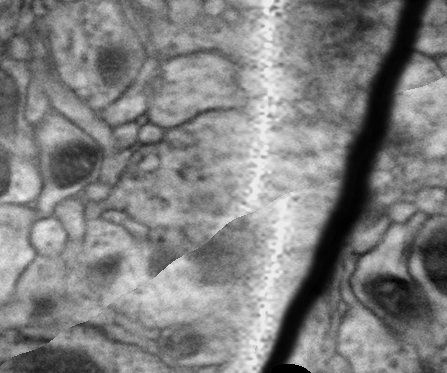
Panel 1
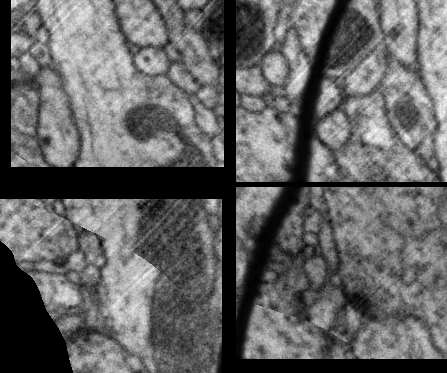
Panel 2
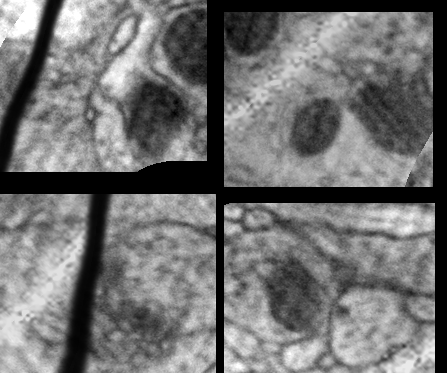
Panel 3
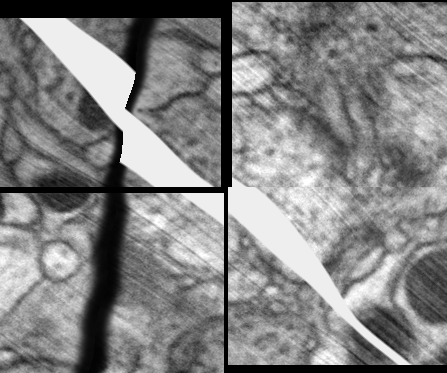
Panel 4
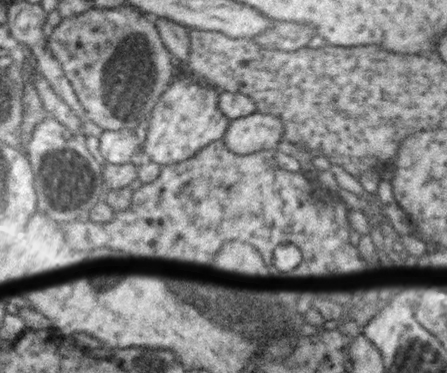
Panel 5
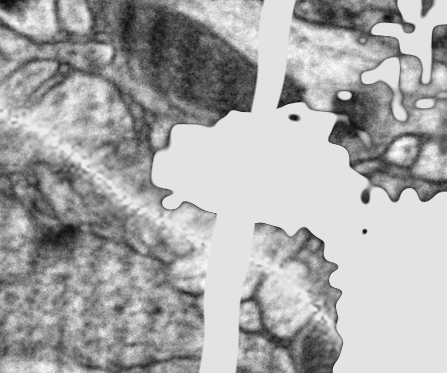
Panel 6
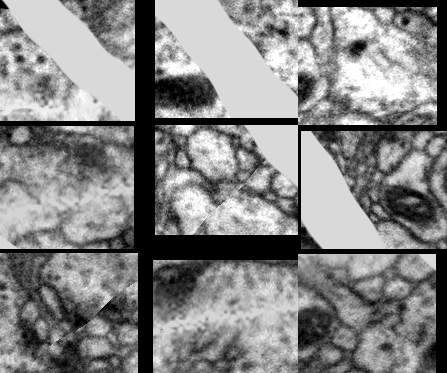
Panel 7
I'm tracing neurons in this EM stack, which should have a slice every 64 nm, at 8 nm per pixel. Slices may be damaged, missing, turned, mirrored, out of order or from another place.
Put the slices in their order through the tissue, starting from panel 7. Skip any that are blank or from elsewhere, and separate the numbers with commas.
7, 1, 4, 3, 5, 6, 2

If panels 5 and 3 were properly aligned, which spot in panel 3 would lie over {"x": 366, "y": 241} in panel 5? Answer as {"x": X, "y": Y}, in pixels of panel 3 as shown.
{"x": 99, "y": 337}

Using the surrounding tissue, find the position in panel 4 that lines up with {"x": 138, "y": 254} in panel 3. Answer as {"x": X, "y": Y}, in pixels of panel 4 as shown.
{"x": 402, "y": 87}

